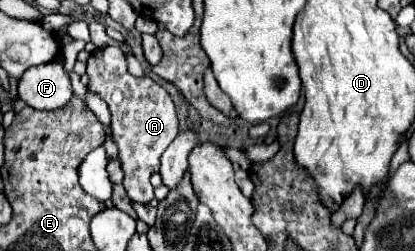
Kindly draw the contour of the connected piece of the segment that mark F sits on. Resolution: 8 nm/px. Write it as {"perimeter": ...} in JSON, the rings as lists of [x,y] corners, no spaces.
{"perimeter":[[[61,63],[29,67],[19,79],[19,97],[33,109],[55,111],[71,99],[71,83]]]}

